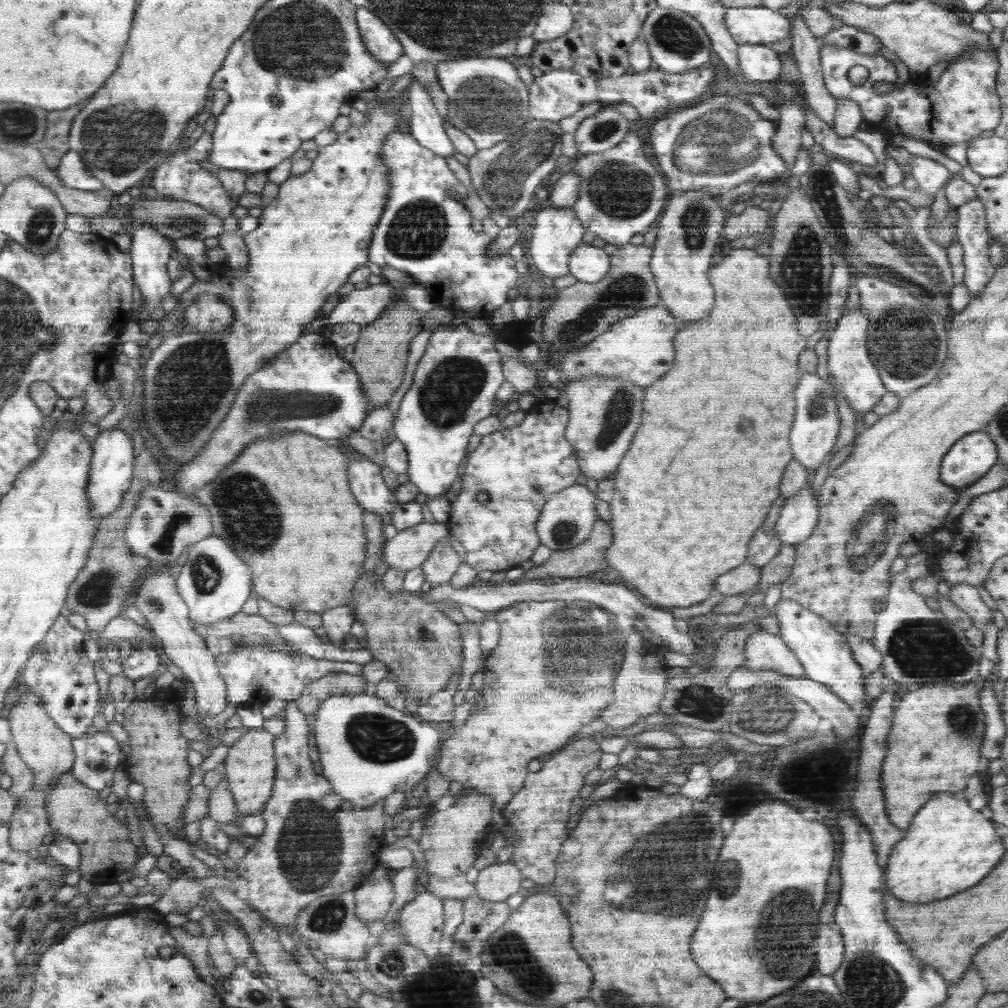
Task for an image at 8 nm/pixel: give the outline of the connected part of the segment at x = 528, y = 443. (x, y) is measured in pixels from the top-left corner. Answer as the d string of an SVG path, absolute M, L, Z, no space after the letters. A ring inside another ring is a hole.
M558 404L552 408L552 412L528 413L520 425L481 437L481 443L472 450L472 454L465 461L465 474L458 485L460 492L456 500L450 502L447 529L450 535L459 538L466 550L466 558L463 562L477 572L492 570L504 573L512 567L519 566L520 562L528 560L534 548L540 546L535 524L542 507L552 495L581 481L578 459L572 445L565 437L568 423L567 408ZM482 490L488 492L492 502L480 504L476 500L478 492Z

